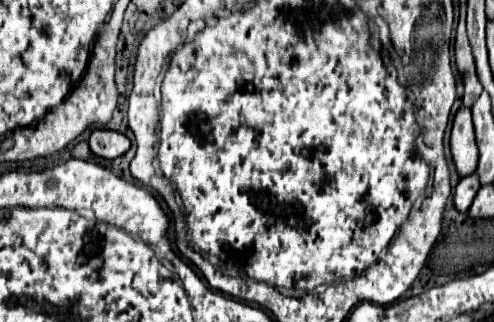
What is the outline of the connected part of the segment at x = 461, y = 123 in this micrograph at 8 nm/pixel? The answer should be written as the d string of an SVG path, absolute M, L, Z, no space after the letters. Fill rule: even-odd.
M460 107L454 117L450 147L452 147L454 165L460 173L460 177L474 173L478 167L478 145L476 145L474 125L472 125L472 117L470 117L468 107Z

